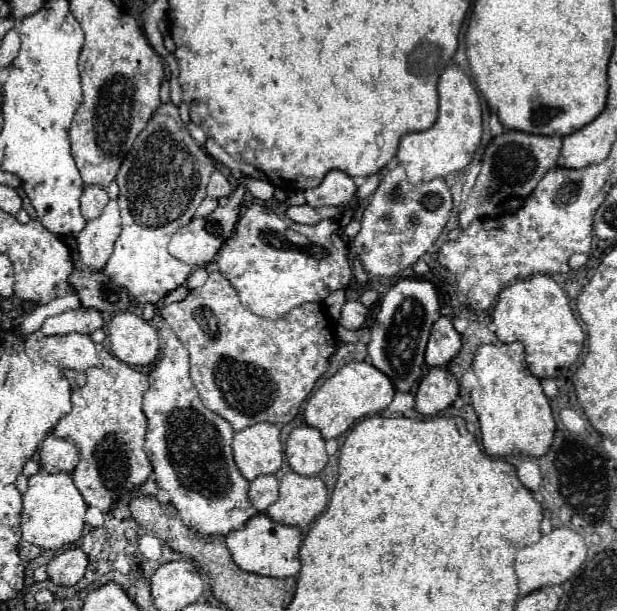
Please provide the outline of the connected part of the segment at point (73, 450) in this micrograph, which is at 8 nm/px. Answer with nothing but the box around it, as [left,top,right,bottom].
[39,433,79,473]

